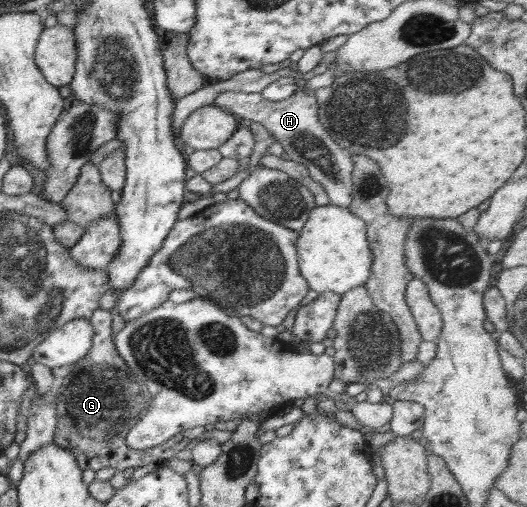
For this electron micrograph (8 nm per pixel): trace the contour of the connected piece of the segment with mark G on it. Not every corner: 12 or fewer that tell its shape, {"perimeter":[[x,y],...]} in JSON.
{"perimeter":[[95,310],[89,353],[57,388],[54,443],[79,469],[119,471],[175,457],[183,432],[153,451],[129,430],[150,395]]}

